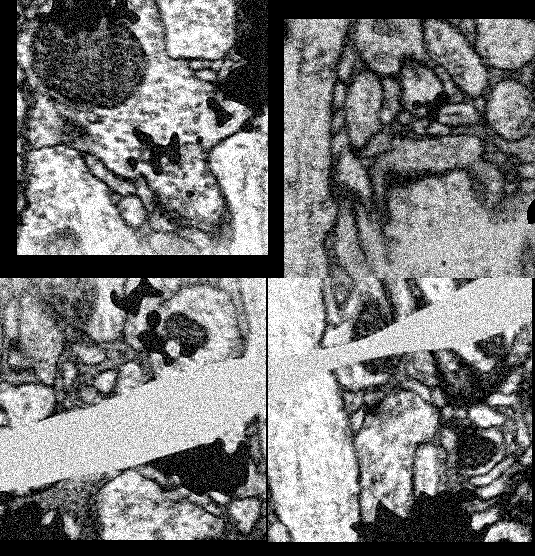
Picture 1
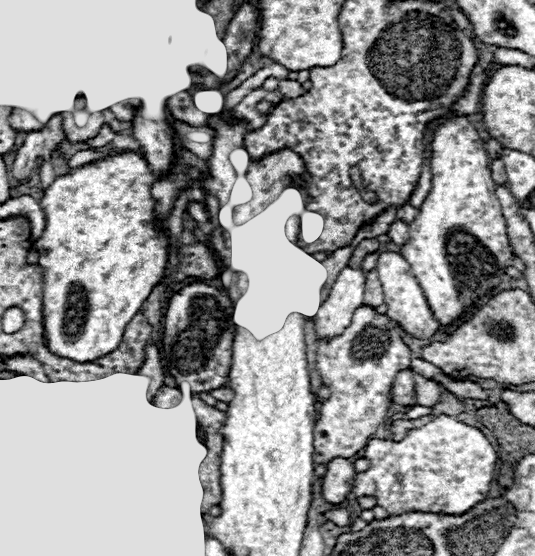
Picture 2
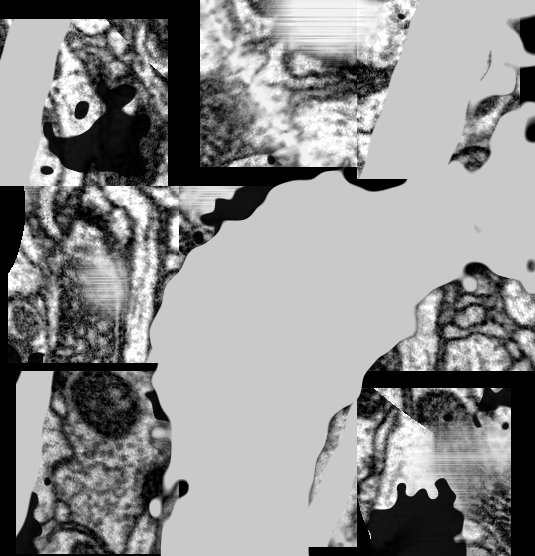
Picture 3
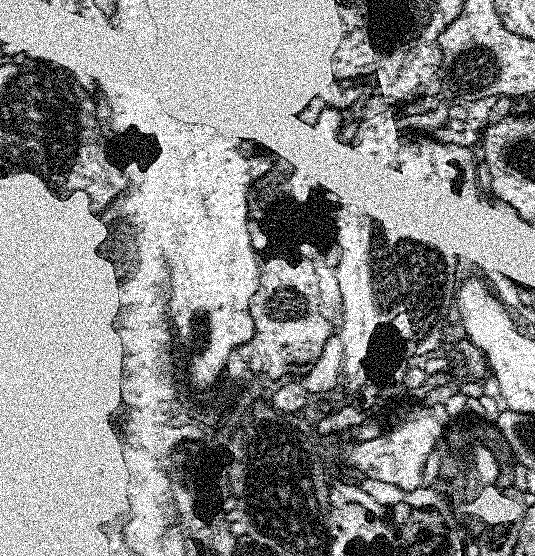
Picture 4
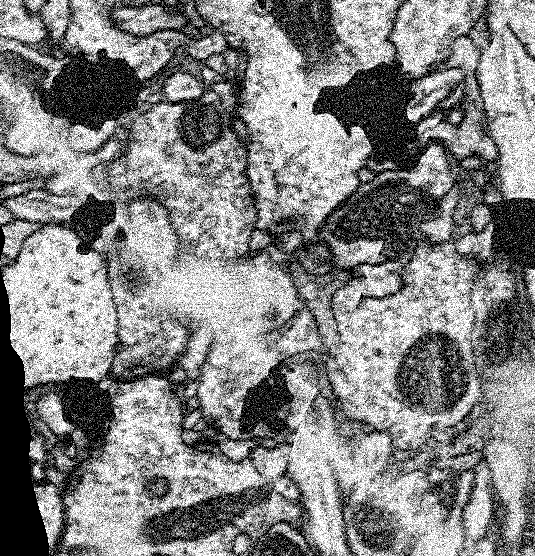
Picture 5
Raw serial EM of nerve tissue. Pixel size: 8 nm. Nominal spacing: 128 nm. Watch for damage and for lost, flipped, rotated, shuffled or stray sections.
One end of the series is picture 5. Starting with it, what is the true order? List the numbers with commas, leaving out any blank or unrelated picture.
5, 3, 4, 1, 2

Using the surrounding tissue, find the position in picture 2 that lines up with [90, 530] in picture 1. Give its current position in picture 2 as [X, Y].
[494, 476]

